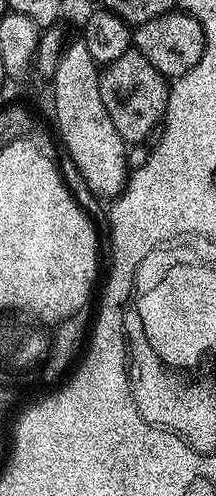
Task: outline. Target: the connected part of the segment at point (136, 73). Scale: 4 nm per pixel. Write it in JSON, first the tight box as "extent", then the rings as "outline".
{"extent":[100,48,169,144],"outline":[[[135,48],[127,50],[122,56],[118,56],[109,66],[100,70],[100,91],[102,92],[102,104],[106,104],[106,112],[110,112],[110,120],[114,120],[114,128],[118,128],[118,136],[122,136],[125,143],[140,144],[145,141],[147,133],[157,129],[161,125],[164,110],[168,106],[169,79],[146,60]]]}

